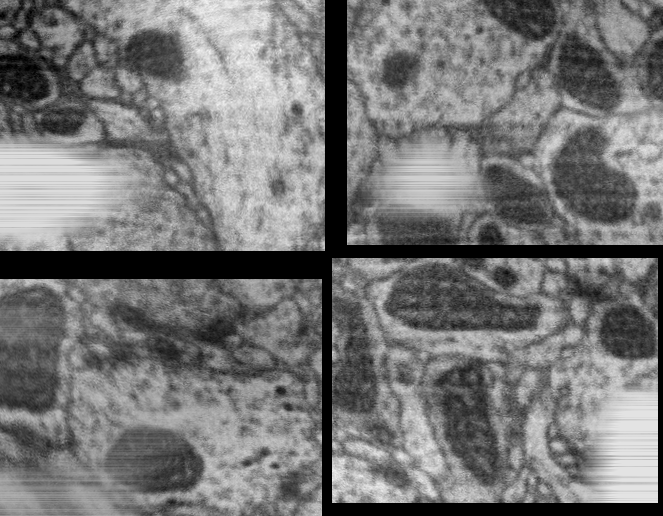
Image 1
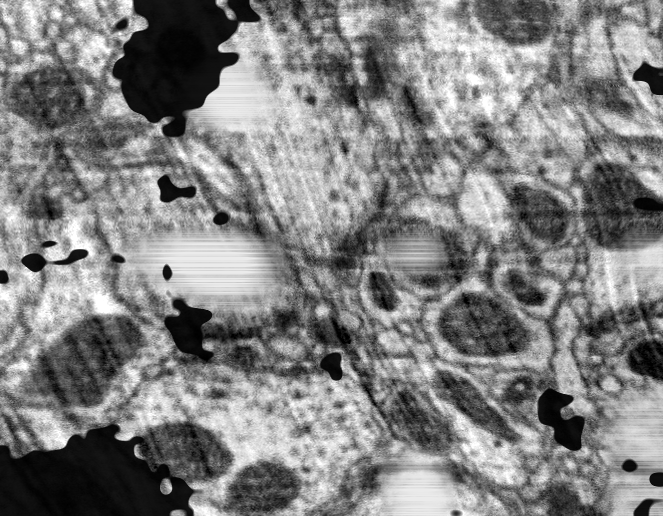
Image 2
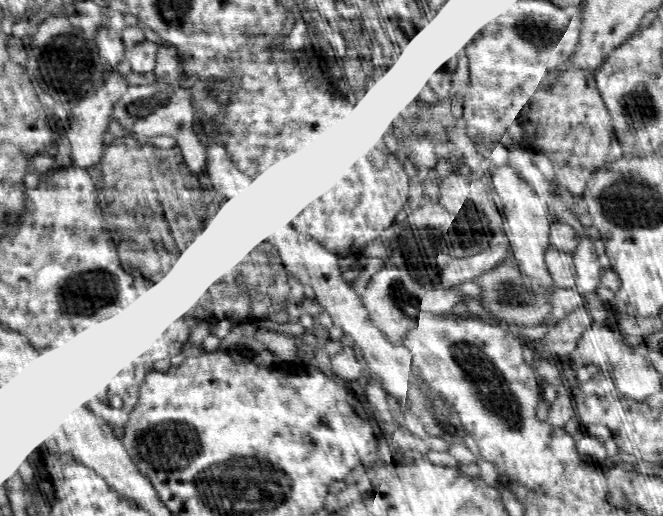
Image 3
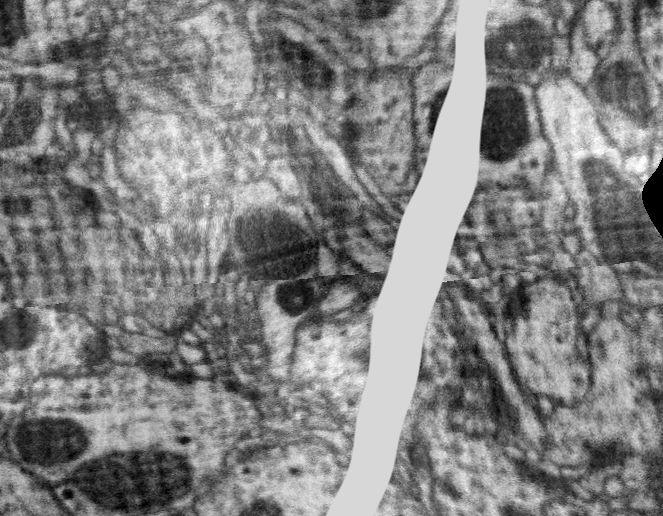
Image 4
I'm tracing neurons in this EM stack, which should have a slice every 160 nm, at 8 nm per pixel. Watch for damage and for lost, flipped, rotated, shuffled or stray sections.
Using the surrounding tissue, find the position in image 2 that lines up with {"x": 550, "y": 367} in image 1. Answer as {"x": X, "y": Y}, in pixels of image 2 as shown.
{"x": 584, "y": 387}

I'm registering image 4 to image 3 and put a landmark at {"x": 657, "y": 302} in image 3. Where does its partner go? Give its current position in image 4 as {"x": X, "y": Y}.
{"x": 567, "y": 291}

